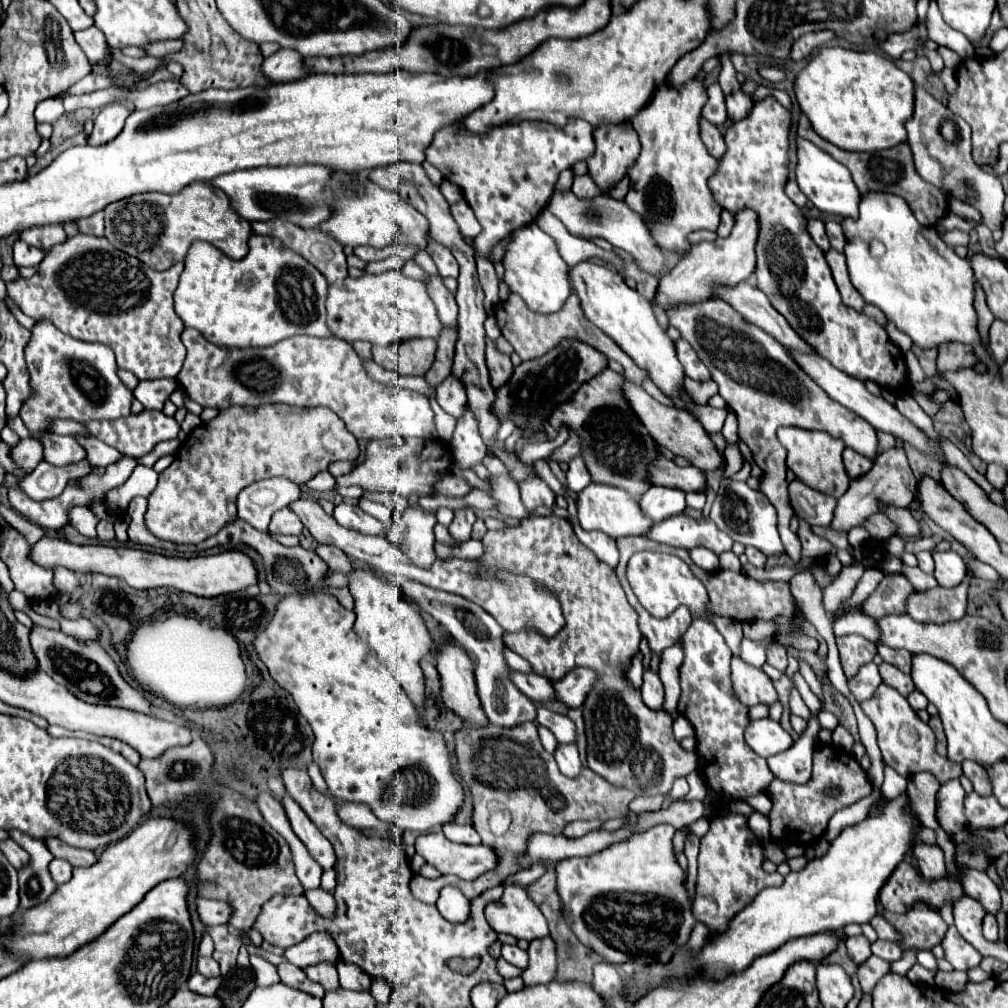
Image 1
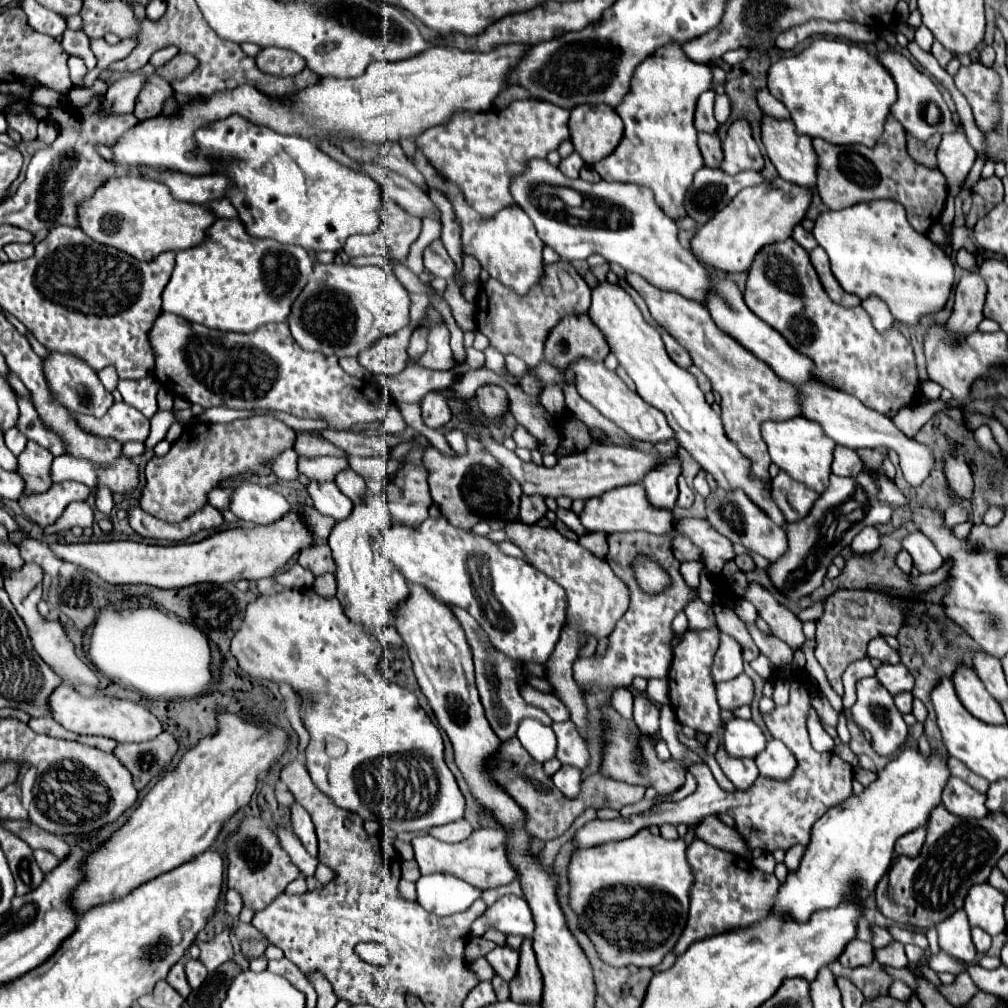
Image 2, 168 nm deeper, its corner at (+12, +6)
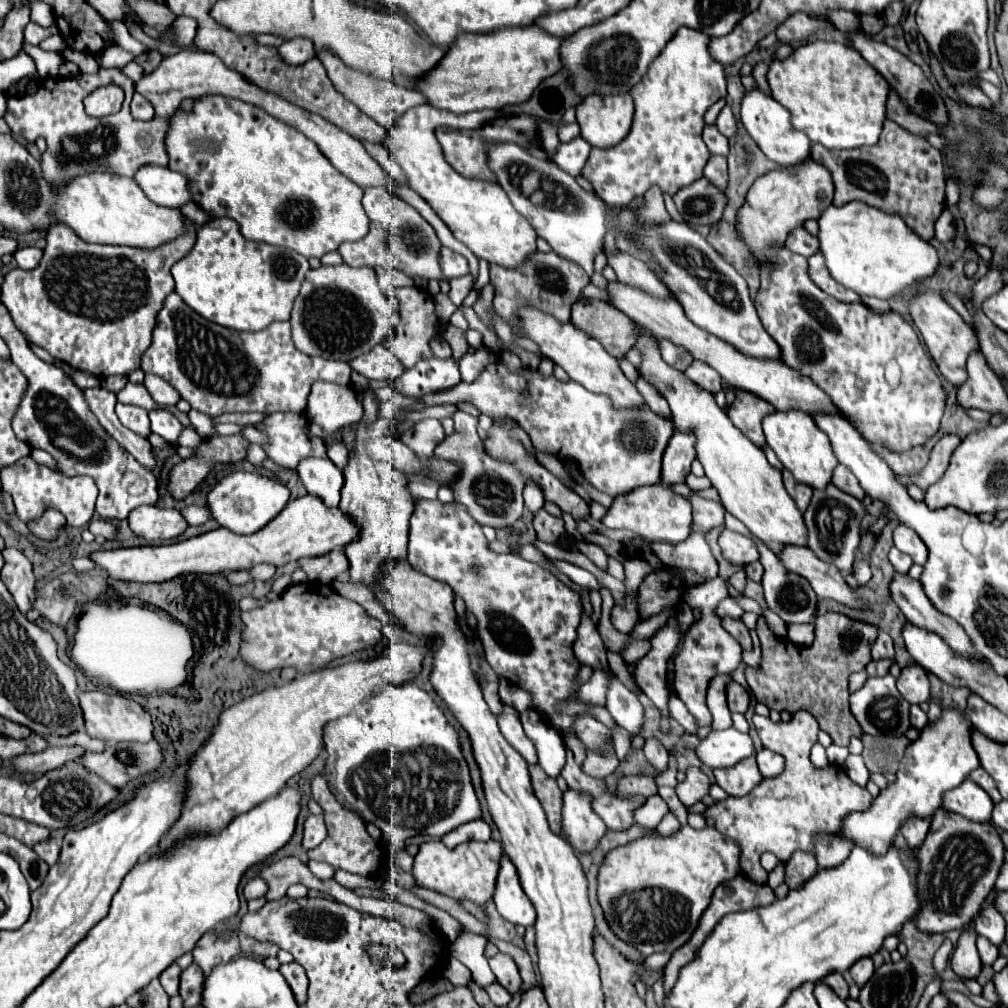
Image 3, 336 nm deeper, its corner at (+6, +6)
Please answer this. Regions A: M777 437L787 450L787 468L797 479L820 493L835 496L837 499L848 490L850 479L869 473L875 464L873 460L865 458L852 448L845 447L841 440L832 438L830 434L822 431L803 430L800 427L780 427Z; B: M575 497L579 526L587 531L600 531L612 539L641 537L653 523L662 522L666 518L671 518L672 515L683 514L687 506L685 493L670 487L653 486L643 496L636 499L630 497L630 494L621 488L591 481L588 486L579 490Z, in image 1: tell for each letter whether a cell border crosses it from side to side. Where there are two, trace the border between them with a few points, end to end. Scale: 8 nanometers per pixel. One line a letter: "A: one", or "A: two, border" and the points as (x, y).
A: two, border (845, 447), (842, 451), (842, 462), (846, 473), (851, 478)
B: two, border (637, 499), (640, 509), (651, 519), (652, 523)

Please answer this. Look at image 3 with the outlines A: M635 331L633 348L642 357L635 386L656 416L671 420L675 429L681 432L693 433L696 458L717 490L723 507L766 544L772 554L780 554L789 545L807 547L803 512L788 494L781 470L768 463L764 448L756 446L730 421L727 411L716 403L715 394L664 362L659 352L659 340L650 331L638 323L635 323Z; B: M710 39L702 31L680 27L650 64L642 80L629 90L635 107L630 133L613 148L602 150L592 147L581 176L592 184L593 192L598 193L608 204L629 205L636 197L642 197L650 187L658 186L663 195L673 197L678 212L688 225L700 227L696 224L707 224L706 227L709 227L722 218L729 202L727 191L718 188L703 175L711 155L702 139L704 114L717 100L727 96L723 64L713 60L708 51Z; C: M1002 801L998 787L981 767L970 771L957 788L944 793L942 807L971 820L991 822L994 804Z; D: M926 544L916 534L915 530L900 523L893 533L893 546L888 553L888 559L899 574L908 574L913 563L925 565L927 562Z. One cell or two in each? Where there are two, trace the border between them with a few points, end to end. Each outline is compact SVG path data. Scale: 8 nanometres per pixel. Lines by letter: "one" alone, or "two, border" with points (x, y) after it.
A: two, border (639, 377), (643, 377), (665, 399), (669, 407), (671, 419)
B: two, border (703, 175), (684, 185), (672, 196)
C: two, border (968, 779), (977, 783), (994, 803)
D: two, border (893, 546), (905, 553), (913, 562)

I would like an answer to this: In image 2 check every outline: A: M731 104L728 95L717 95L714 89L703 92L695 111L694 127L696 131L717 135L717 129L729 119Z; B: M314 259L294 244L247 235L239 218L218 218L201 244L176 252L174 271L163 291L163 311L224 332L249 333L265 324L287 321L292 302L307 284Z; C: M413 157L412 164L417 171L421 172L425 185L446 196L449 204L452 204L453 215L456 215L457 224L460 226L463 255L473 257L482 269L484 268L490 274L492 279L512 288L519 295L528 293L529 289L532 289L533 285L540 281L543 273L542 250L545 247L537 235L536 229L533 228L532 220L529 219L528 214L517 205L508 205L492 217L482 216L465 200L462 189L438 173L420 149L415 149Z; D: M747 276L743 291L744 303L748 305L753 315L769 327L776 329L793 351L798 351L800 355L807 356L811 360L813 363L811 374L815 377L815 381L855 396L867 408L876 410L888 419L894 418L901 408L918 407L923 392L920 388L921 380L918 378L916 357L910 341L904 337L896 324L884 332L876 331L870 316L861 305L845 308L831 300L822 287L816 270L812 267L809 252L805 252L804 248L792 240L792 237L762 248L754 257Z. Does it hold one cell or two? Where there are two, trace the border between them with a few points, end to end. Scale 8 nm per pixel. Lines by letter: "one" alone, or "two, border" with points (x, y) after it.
A: two, border (717, 95), (714, 98), (712, 110), (718, 124)
B: one
C: one
D: one

